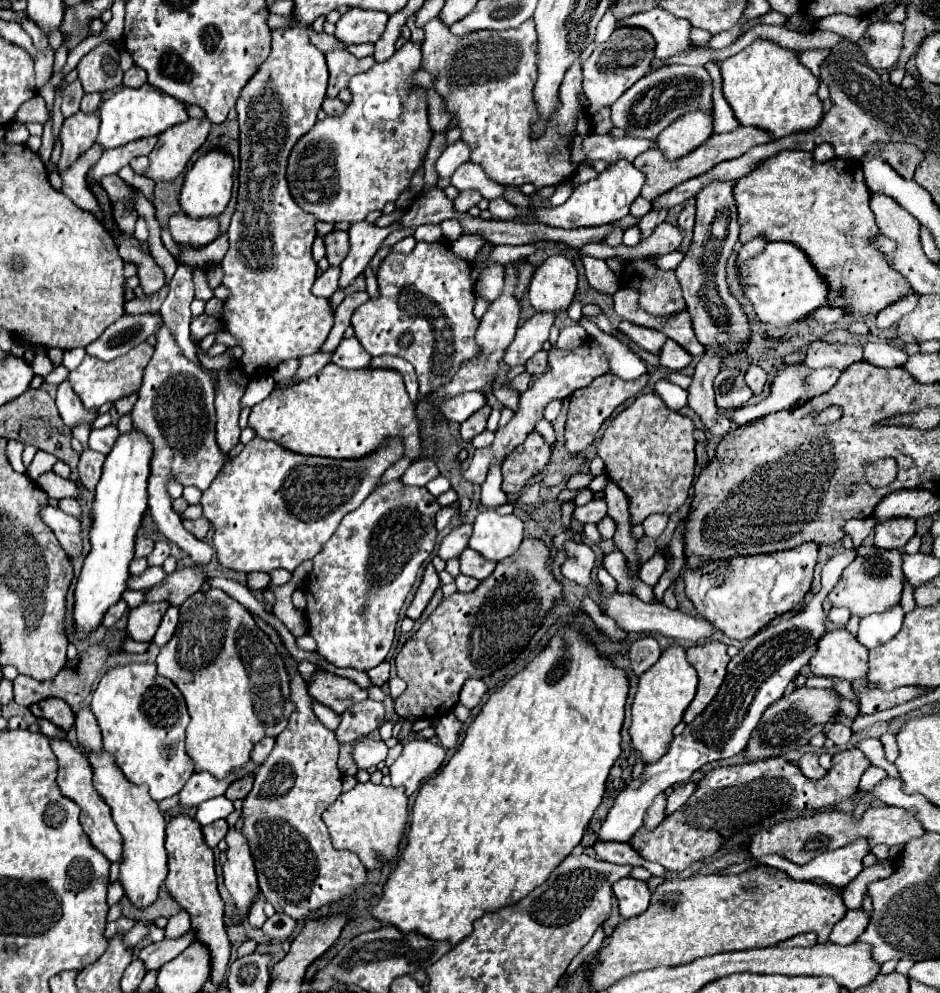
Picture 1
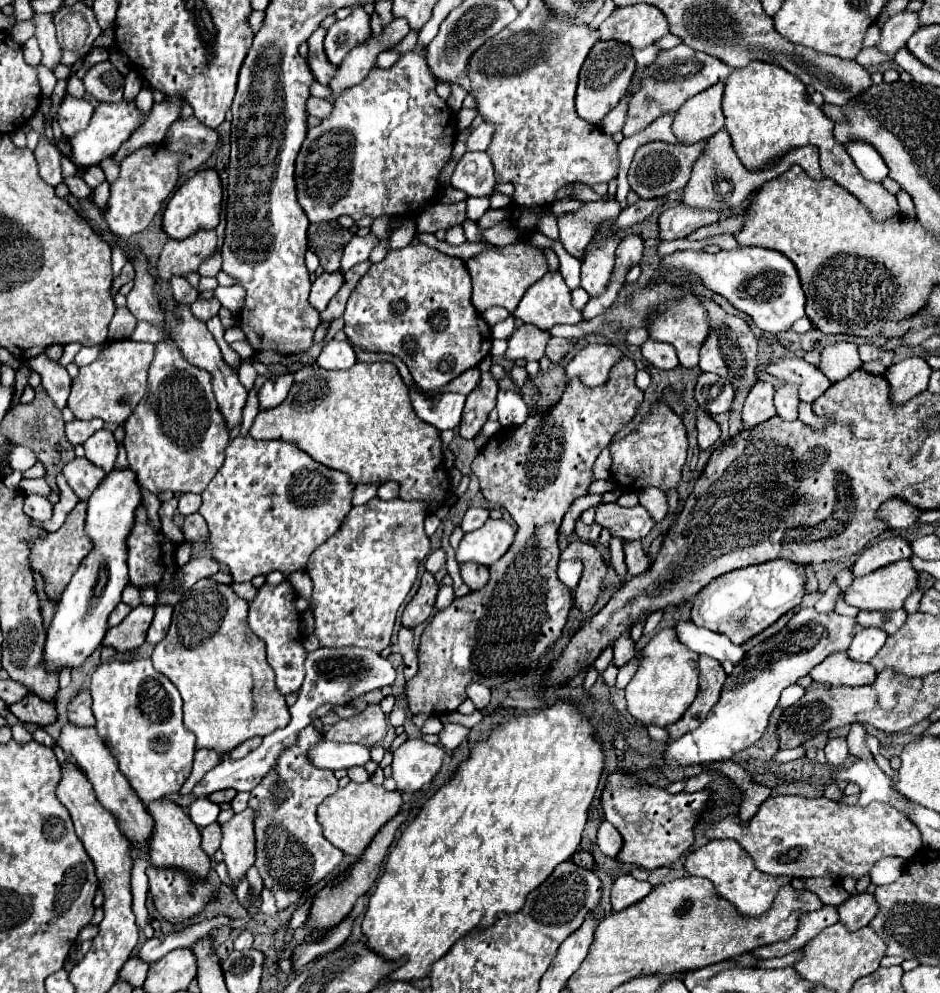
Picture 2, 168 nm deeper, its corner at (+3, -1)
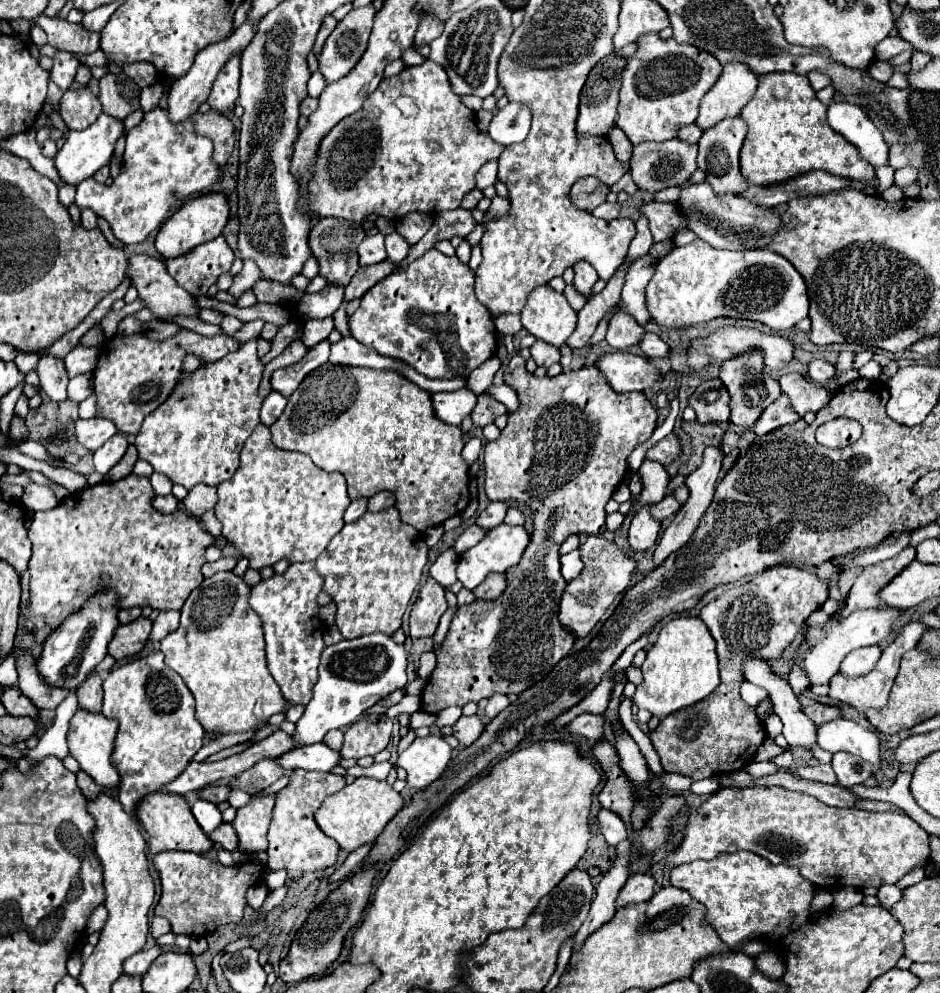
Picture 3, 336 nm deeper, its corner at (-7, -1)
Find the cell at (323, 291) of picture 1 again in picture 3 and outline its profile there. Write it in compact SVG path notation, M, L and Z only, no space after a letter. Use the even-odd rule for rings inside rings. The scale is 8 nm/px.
M327 285L319 293L303 295L303 299L297 303L297 317L299 319L325 319L331 317L337 307L343 301L345 287L341 285Z

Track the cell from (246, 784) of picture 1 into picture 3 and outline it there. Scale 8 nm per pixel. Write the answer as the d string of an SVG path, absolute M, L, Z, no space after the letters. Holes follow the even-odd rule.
M209 785L209 787L203 787L197 791L197 797L199 799L205 799L205 801L211 801L211 803L223 803L227 801L229 797L229 787L227 785Z

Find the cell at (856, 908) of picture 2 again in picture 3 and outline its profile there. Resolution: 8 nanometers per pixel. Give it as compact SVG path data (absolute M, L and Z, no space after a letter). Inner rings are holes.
M883 885L883 887L879 887L877 897L879 897L879 901L881 901L881 907L891 909L897 901L901 901L903 889L897 887L897 885Z

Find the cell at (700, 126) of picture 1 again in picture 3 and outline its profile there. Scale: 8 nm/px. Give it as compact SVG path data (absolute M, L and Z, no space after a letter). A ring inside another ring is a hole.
M745 63L723 65L721 77L701 101L699 117L695 123L701 129L709 129L711 125L717 125L721 117L737 115L741 107L753 97L757 83L757 75Z

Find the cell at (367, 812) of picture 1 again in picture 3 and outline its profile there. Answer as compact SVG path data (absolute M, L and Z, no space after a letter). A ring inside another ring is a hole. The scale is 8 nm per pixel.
M357 777L351 785L345 785L339 793L327 797L321 803L321 807L315 811L315 823L327 837L335 839L337 845L349 853L365 843L375 841L401 807L401 795L387 781Z

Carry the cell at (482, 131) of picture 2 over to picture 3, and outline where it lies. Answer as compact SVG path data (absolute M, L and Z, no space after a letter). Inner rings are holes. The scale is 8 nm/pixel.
M509 101L503 109L499 109L491 121L489 137L501 145L521 143L531 127L531 109L527 105Z

